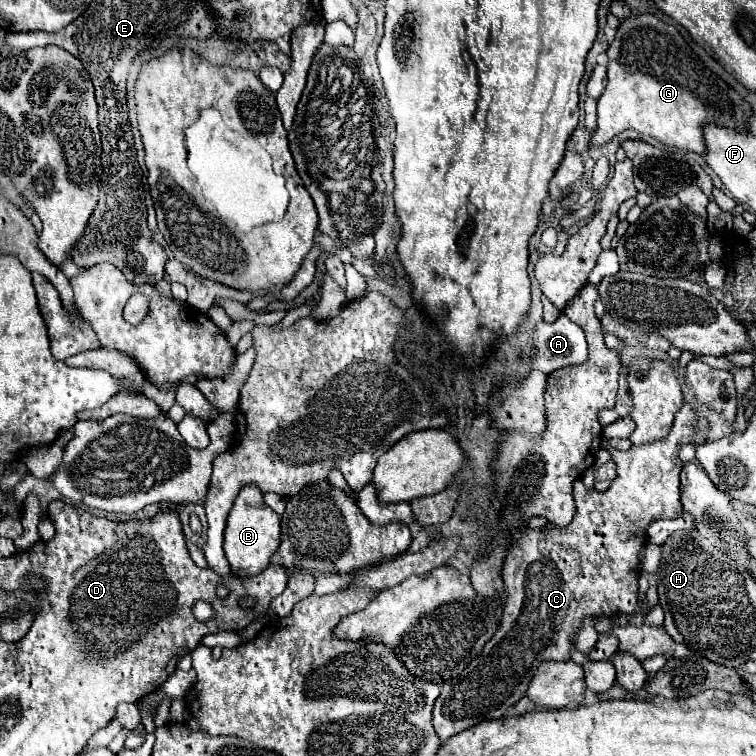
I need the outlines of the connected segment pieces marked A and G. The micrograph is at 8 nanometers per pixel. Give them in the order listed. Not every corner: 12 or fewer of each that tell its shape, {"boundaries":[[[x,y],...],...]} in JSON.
{"boundaries":[[[564,312],[536,330],[540,372],[588,360],[584,332]],[[632,16],[608,48],[588,148],[626,128],[706,150],[752,106],[678,26]]]}

